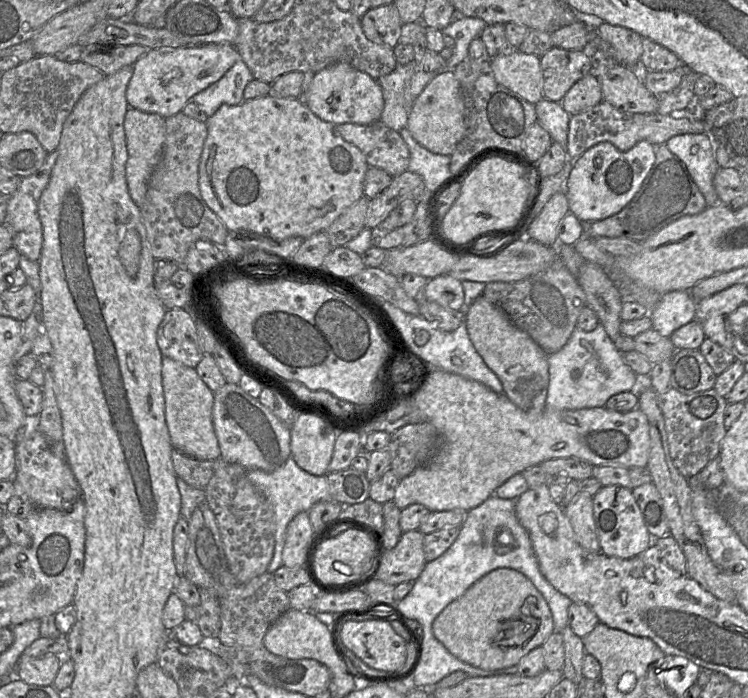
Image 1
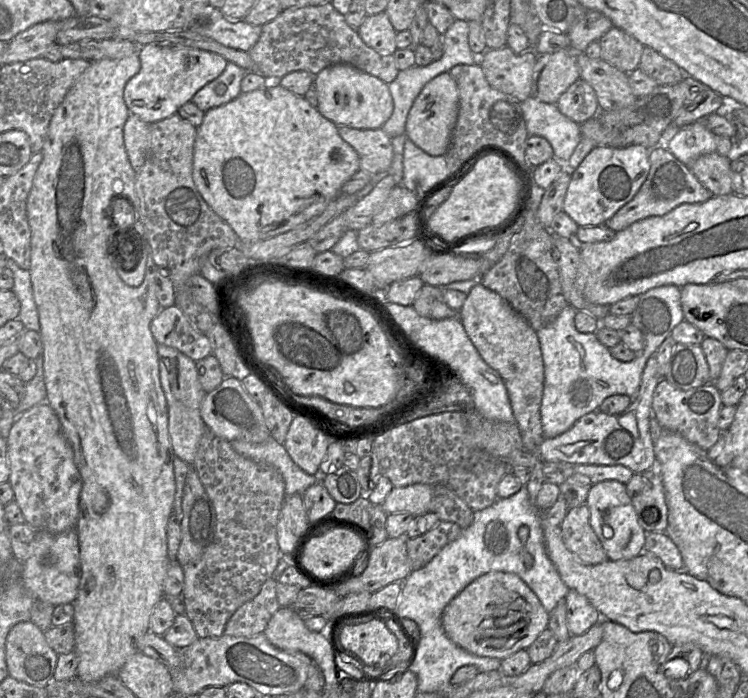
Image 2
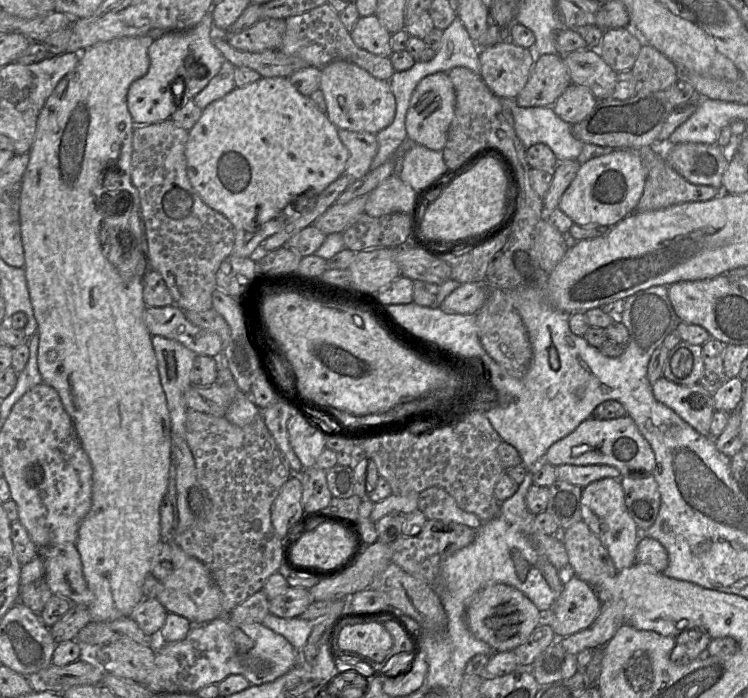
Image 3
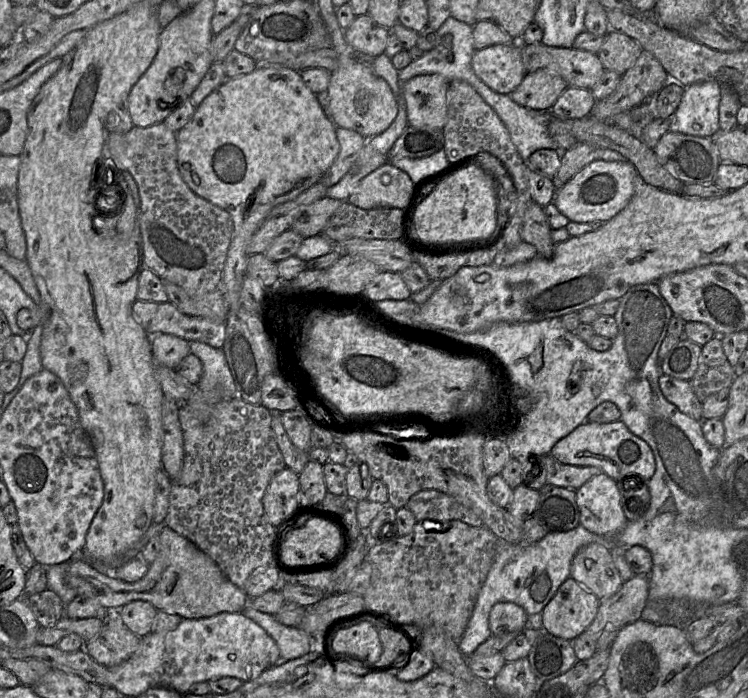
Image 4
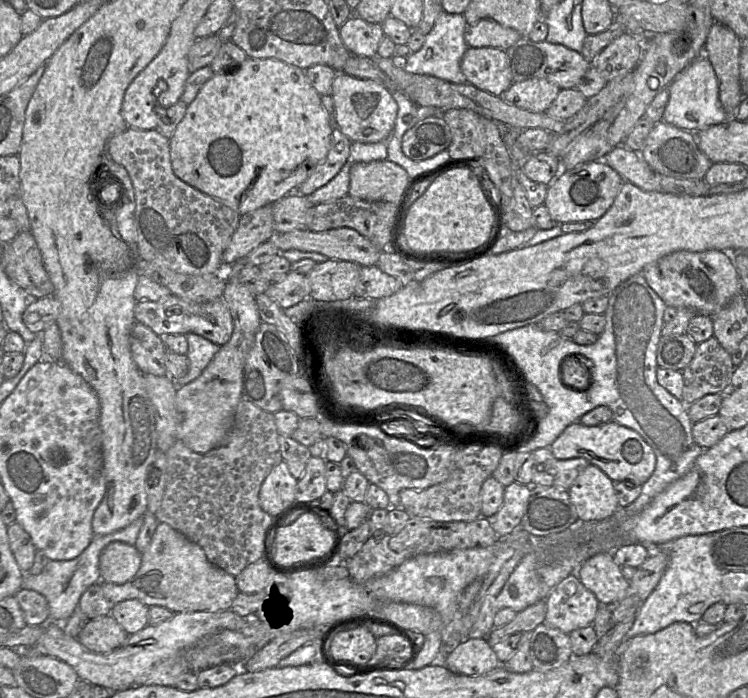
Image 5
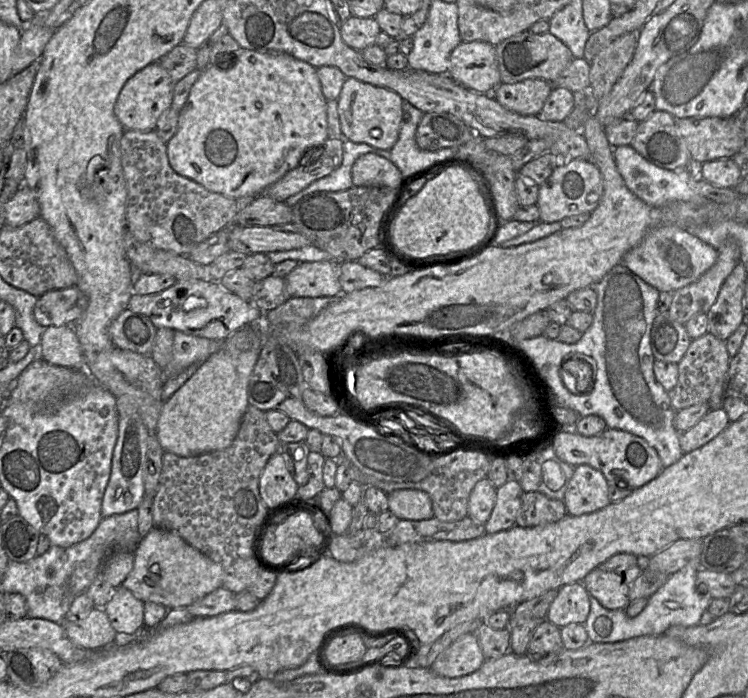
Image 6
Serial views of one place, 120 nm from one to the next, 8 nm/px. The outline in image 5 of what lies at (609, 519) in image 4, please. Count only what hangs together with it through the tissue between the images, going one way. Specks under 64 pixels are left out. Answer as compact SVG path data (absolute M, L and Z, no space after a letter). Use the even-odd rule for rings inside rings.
M589 463L568 489L579 522L601 522L618 511L613 481L598 467Z

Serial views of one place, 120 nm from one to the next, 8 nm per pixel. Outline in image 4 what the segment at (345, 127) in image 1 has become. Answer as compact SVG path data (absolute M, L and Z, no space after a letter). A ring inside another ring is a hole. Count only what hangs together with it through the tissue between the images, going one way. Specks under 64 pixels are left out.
M336 127L336 136L340 144L339 154L319 181L326 187L335 185L344 177L366 143L364 136L343 127Z

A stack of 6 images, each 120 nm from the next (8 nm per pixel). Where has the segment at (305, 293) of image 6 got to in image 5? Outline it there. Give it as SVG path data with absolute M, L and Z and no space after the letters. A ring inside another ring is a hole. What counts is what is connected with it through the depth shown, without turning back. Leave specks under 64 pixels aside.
M332 259L316 264L307 275L310 285L308 298L322 302L352 298L361 274L361 268L352 262Z

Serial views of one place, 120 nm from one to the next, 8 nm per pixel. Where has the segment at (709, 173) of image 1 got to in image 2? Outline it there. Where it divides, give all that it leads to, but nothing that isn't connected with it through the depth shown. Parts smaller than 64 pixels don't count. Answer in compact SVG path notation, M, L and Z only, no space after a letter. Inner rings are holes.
M700 120L681 128L669 141L668 151L676 159L691 168L700 156L716 151L718 138Z

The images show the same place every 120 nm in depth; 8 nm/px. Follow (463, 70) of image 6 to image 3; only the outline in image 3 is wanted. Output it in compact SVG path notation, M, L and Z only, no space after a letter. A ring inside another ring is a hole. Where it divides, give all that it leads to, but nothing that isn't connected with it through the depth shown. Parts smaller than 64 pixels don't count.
M502 40L479 48L480 75L496 96L515 99L526 85L535 59L533 48Z

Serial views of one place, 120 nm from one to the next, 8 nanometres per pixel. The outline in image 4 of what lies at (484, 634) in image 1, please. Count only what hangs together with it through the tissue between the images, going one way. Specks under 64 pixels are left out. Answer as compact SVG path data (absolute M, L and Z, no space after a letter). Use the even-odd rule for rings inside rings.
M513 602L494 604L489 615L489 627L493 635L521 632L528 625L528 615Z

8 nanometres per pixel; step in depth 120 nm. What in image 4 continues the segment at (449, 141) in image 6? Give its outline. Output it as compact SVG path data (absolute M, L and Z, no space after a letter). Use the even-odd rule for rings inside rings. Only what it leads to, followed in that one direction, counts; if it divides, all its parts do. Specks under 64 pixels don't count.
M408 125L387 153L387 162L402 158L422 158L444 149L441 128Z

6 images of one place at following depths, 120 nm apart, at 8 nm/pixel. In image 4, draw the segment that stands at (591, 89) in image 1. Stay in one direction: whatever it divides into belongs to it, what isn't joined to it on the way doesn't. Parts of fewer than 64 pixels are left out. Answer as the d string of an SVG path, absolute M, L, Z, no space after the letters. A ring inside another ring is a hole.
M568 86L550 109L557 119L580 119L591 113L596 100L590 90Z

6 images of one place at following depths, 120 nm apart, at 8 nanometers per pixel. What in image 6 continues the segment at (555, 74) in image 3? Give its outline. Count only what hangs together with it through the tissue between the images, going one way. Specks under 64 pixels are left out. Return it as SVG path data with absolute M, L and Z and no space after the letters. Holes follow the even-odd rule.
M524 79L515 83L500 83L494 98L506 109L523 116L538 116L553 86L542 79Z

